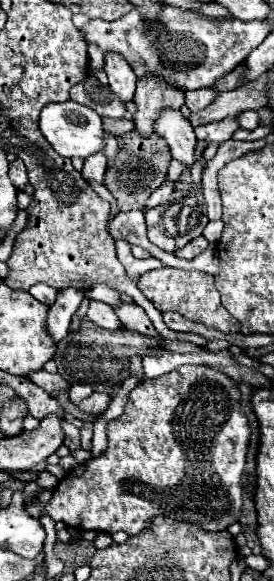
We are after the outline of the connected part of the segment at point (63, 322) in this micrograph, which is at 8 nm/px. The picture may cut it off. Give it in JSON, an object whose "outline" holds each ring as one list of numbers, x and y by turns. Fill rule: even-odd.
{"outline":[[72,288,70,290,62,290,62,292,58,292,58,298,56,298,54,306,48,308,46,332,54,340,54,344,58,344,68,334,70,318,78,310,82,298,84,298,82,292,76,292]]}

